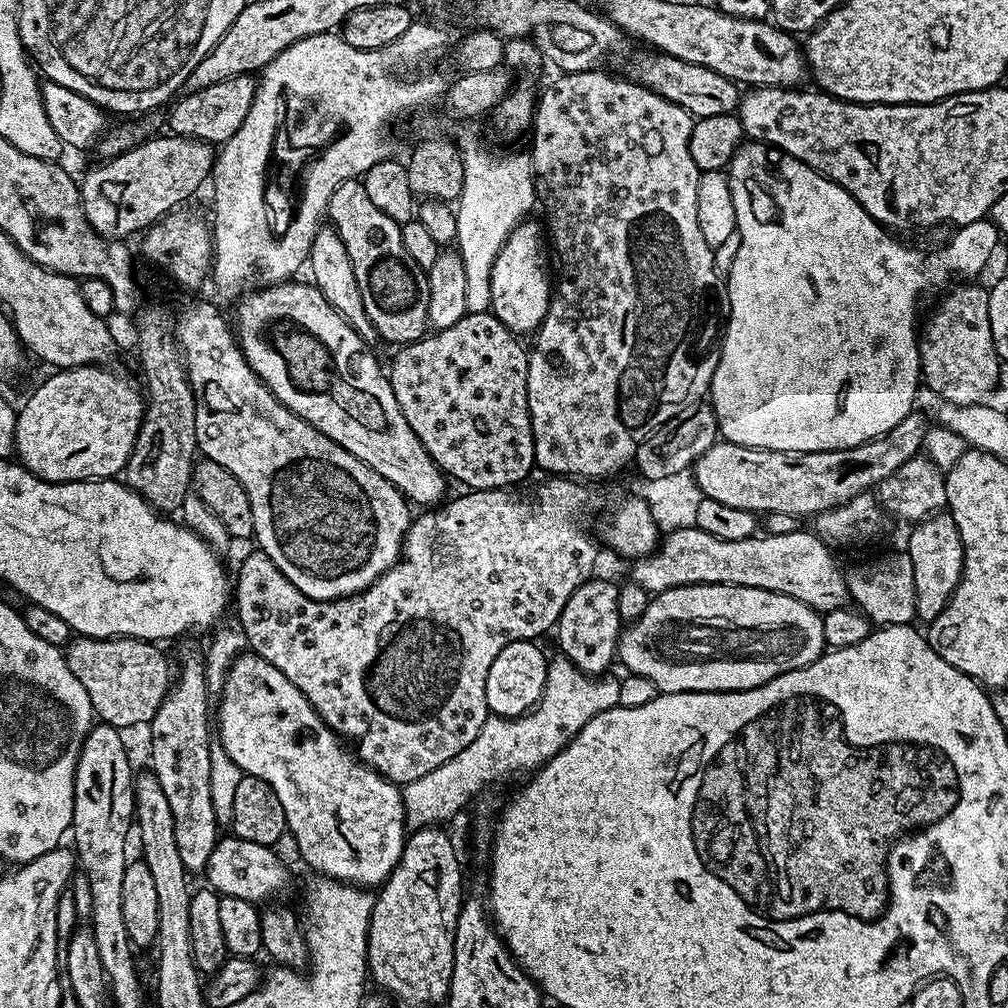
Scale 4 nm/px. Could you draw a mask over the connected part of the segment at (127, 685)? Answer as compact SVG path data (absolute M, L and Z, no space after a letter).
M77 635L67 645L64 660L70 666L70 674L82 682L86 698L90 698L93 713L112 728L127 730L139 724L151 725L158 706L166 698L174 684L174 664L168 661L159 643L136 640L132 636L94 638Z

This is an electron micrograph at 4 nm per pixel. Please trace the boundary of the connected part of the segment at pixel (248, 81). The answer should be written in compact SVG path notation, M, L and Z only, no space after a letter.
M235 76L226 82L181 95L171 105L168 124L172 128L169 129L177 136L189 136L192 140L223 146L242 126L242 122L246 122L246 114L250 114L250 106L256 97L256 85L257 81L252 76Z

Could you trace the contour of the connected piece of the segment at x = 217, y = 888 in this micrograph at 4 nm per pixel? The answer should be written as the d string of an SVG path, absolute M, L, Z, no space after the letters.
M231 834L225 836L225 840L224 837L217 839L208 859L206 884L213 892L230 898L246 898L252 904L259 905L260 900L271 901L275 897L272 896L275 892L280 892L287 886L288 868L276 857L275 847L258 842L246 842Z

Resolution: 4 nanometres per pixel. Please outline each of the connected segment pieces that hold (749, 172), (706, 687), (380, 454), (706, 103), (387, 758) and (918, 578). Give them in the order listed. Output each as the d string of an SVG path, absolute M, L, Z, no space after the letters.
M741 143L740 149L732 155L726 175L730 186L730 198L734 198L735 231L741 235L741 245L734 257L733 265L726 273L728 329L724 332L724 345L719 345L718 348L720 361L714 370L710 389L710 403L716 415L719 435L730 444L747 448L765 448L775 452L846 450L879 436L885 436L887 432L894 430L894 426L898 426L898 422L902 422L902 418L906 418L906 414L915 409L916 392L922 386L916 303L919 302L920 296L947 289L953 282L960 280L959 276L976 278L974 276L991 262L992 255L996 252L996 243L1001 243L1000 231L988 218L961 224L953 231L956 233L945 242L944 248L927 256L922 249L911 248L910 245L895 240L892 237L895 235L873 216L866 214L863 206L842 186L838 186L822 173L815 172L798 158L788 156L782 150L771 148L768 144Z
M691 584L690 586L678 586L665 592L655 593L649 599L646 606L646 614L642 618L631 621L621 631L618 641L618 660L628 667L627 671L634 676L650 678L654 686L658 686L661 693L666 692L741 692L762 686L770 682L776 676L789 672L795 668L805 668L813 664L825 651L824 635L822 634L822 616L810 606L798 602L798 598L790 598L781 592L770 590L758 590L750 586L738 586L737 584Z
M285 282L253 290L235 305L234 332L249 366L278 402L310 422L310 426L326 434L326 438L338 442L338 446L354 454L354 458L382 474L382 478L390 481L413 505L439 505L445 499L446 477L430 458L426 446L422 446L418 434L410 430L410 422L406 422L398 398L394 398L392 381L385 369L384 372L380 369L375 354L364 345L365 337L352 329L350 322L326 302L315 283L296 283Z
M649 53L633 58L632 65L629 66L628 72L626 71L627 79L682 106L682 110L686 110L694 118L701 120L715 116L730 116L739 109L742 88L736 81L728 80L704 64L682 62L679 56Z
M576 478L545 480L548 481L533 496L519 496L516 493L519 491L502 488L468 490L463 493L465 496L460 496L457 500L449 499L431 510L421 511L424 513L409 523L408 532L404 535L403 559L382 573L364 591L337 600L315 600L302 594L302 590L298 590L298 586L294 586L294 582L290 582L290 578L286 578L286 574L282 574L282 570L278 570L278 566L270 562L266 553L253 550L241 562L240 573L234 576L234 616L246 634L248 648L266 662L278 666L278 670L282 670L282 674L286 674L286 678L290 678L290 682L294 682L294 686L302 690L310 706L314 706L316 713L330 725L337 736L356 743L355 755L393 784L403 786L422 778L422 774L430 774L430 770L438 770L442 762L450 762L454 754L466 750L466 746L470 746L470 742L478 738L478 730L482 730L488 720L490 713L486 702L486 674L490 674L494 658L498 658L498 654L502 654L502 650L512 640L535 641L540 638L536 636L543 632L551 633L562 614L562 606L570 602L570 594L574 594L574 590L585 584L595 573L592 571L596 568L597 541L594 536L592 541L587 528L588 519L596 508L595 494L587 488L587 483Z
M941 510L935 516L919 521L913 528L916 529L908 536L906 551L914 564L916 615L920 620L924 619L924 622L931 622L951 602L960 577L964 575L964 547L958 526L947 511Z

